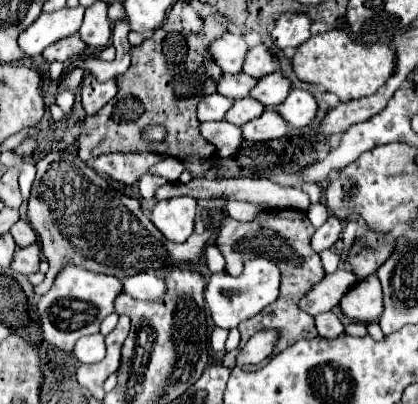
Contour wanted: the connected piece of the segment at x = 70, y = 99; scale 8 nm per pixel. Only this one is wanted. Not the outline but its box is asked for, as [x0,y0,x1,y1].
[56,89,74,113]

